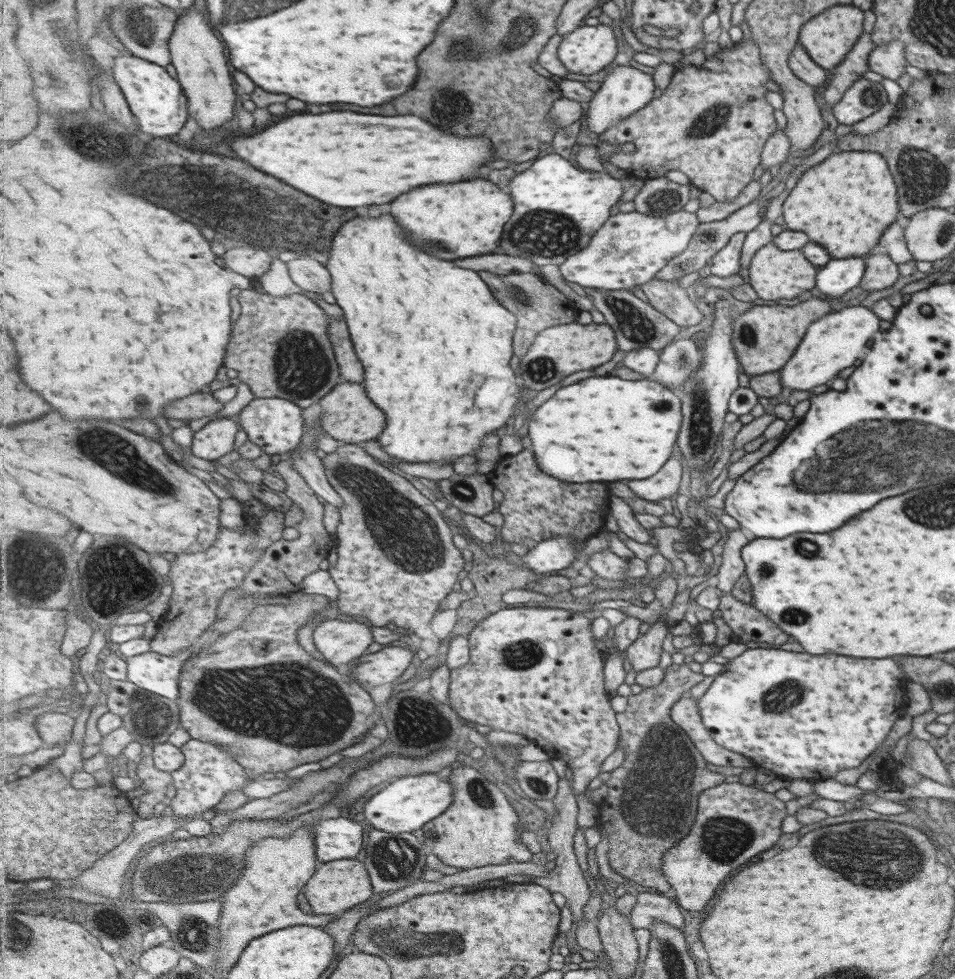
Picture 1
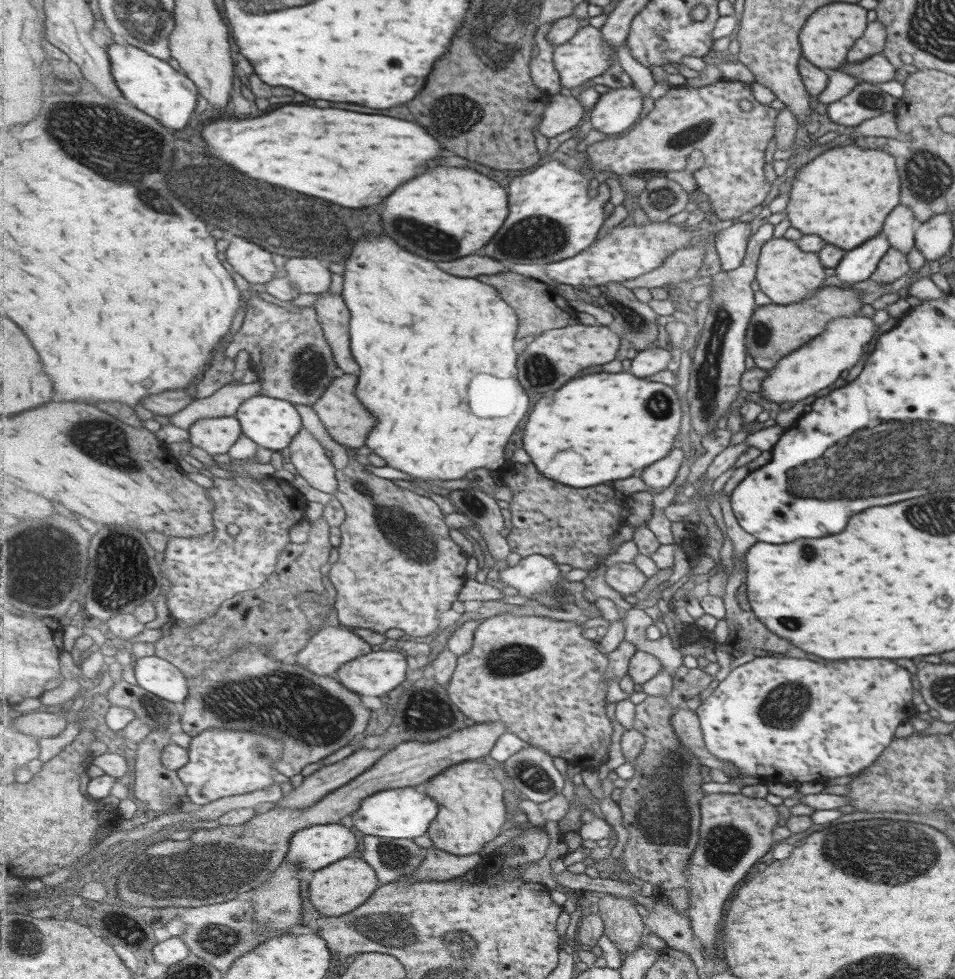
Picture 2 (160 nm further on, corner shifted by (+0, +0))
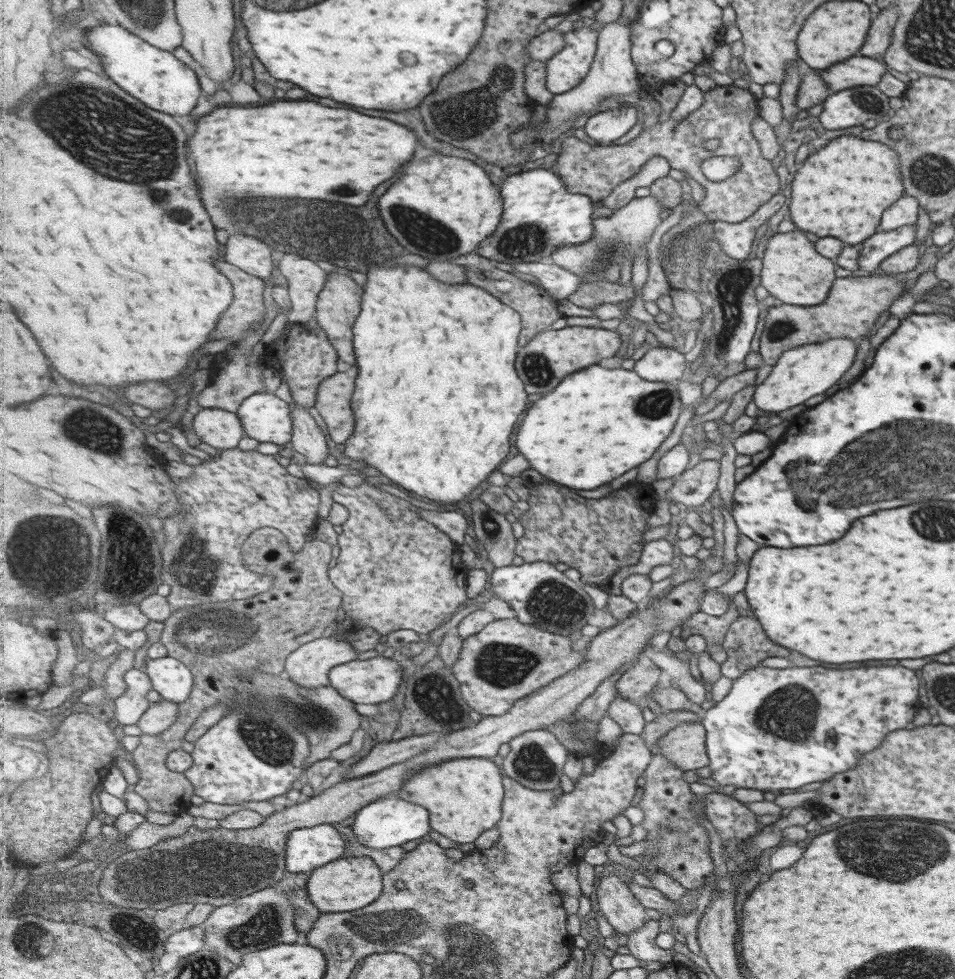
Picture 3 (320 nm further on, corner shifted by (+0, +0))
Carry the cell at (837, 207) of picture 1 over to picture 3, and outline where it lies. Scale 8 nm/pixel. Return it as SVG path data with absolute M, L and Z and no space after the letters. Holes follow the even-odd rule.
M841 135L831 139L815 154L807 156L807 160L801 163L801 168L795 171L791 181L791 199L787 218L793 222L796 230L799 228L811 232L819 238L833 236L845 245L859 245L876 233L879 216L889 204L893 204L893 200L901 196L903 191L899 160L891 148L887 148L885 144L863 140L858 136Z

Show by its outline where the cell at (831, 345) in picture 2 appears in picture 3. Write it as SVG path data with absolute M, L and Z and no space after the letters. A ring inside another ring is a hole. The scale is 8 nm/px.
M830 338L821 343L802 345L783 352L767 377L755 387L752 395L753 404L763 412L777 413L797 406L815 394L825 392L851 366L857 348L855 344L857 342L850 338Z

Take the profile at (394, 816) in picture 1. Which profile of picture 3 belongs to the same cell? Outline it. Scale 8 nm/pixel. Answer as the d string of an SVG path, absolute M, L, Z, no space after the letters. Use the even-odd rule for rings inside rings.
M396 794L386 796L365 806L356 814L352 822L352 831L357 842L371 849L387 849L393 846L403 846L412 840L421 840L432 832L430 812L417 804L405 801Z

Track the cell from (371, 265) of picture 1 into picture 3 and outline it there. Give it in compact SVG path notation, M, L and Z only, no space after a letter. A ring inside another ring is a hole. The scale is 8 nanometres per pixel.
M373 266L367 272L367 282L363 286L363 311L354 325L354 346L358 365L358 380L353 396L353 409L357 428L354 435L345 442L344 454L352 460L363 460L381 474L403 489L415 495L445 504L457 504L465 498L471 498L471 492L481 486L511 454L511 434L519 424L519 418L527 410L527 390L523 380L517 374L515 362L519 354L519 334L521 334L521 315L511 306L504 304L496 294L467 282L451 284L435 280L433 274L427 274L421 268L385 268Z

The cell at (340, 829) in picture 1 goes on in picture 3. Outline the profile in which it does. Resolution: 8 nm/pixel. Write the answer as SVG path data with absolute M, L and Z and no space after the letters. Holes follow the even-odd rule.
M331 824L313 825L295 830L288 840L288 872L311 873L316 868L341 859L351 844Z

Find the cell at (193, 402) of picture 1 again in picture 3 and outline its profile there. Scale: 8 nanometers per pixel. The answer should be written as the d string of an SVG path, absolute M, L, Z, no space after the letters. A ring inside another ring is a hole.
M143 381L135 386L126 387L125 396L129 403L137 403L149 408L152 412L164 408L167 405L172 408L175 400L175 390L162 381Z

